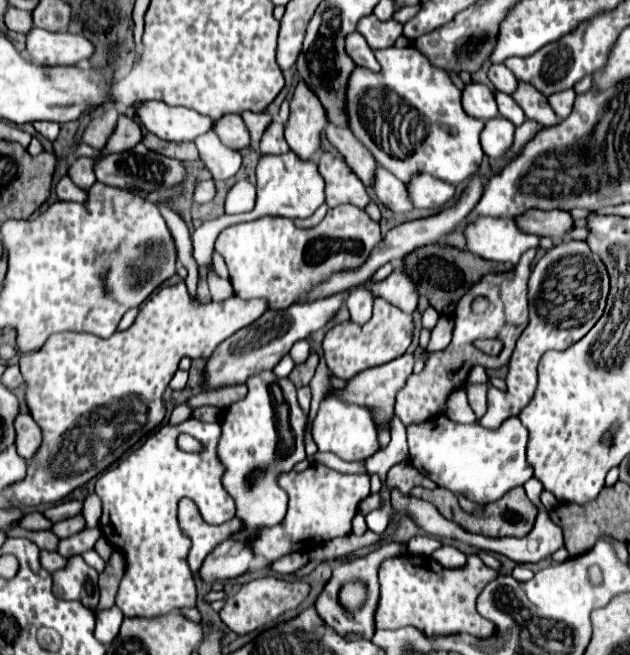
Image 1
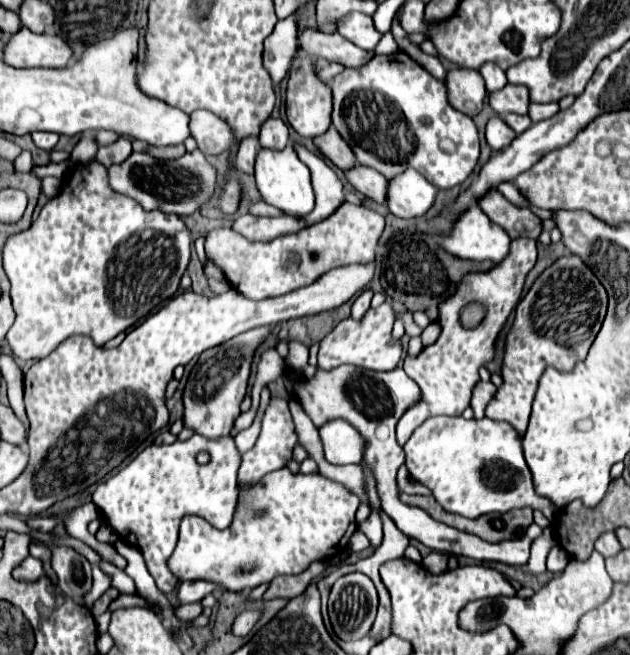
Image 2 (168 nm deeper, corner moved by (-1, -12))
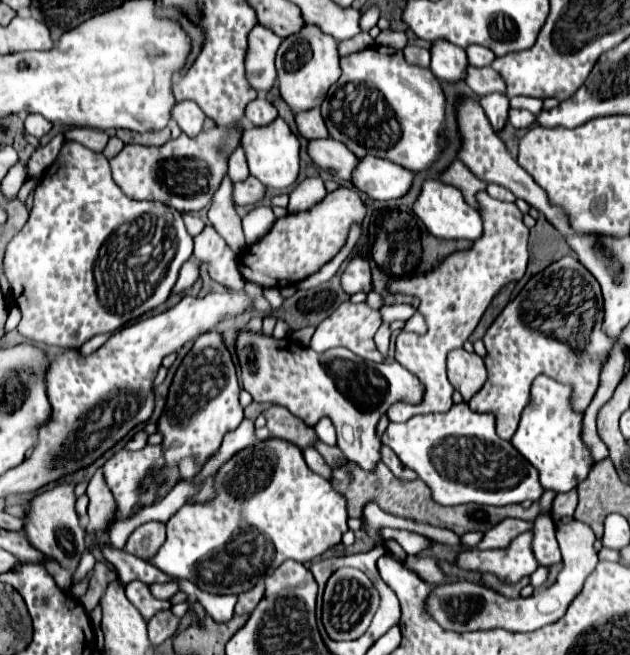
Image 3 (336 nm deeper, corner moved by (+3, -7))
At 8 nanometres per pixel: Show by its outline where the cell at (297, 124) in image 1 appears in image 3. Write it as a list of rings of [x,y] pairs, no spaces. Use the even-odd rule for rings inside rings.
[[[305,23],[299,33],[293,33],[283,39],[277,51],[275,65],[277,65],[277,81],[281,97],[289,103],[293,113],[319,107],[321,99],[325,99],[327,95],[327,89],[341,75],[337,41],[329,33],[321,31],[317,25],[313,27],[311,23]]]

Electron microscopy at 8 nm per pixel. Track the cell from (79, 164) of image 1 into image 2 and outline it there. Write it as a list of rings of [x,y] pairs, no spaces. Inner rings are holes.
[[[119,138],[117,142],[99,148],[99,152],[97,152],[97,162],[103,164],[105,168],[109,168],[109,166],[113,166],[113,164],[121,164],[121,162],[127,160],[129,156],[131,156],[131,140],[129,140],[129,138]]]

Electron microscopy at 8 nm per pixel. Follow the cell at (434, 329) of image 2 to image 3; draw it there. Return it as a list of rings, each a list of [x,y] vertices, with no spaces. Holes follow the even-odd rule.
[[[415,313],[415,315],[405,323],[403,331],[413,331],[413,333],[419,333],[419,335],[427,333],[427,325],[425,325],[423,315],[421,315],[421,313]]]

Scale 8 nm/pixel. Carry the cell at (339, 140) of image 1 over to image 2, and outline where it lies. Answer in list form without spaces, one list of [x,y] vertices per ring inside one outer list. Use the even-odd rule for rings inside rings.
[[[331,126],[329,132],[325,132],[325,136],[319,136],[317,140],[313,140],[317,144],[317,148],[323,152],[323,156],[327,156],[335,166],[339,166],[341,170],[351,170],[355,166],[359,166],[353,150],[349,148],[349,144],[339,136],[339,132]]]

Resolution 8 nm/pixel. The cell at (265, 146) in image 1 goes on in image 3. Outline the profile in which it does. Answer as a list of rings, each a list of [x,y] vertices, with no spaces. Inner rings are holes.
[[[263,97],[253,99],[247,107],[245,107],[245,117],[253,123],[253,125],[267,125],[277,117],[277,109]]]

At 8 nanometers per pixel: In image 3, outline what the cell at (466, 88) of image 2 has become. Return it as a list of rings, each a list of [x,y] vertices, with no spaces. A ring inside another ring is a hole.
[[[445,39],[431,43],[431,71],[437,79],[447,83],[463,81],[467,63],[467,55],[461,47],[447,43]]]

